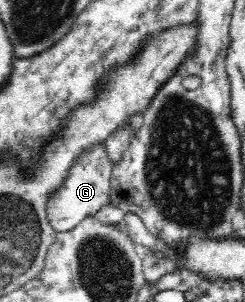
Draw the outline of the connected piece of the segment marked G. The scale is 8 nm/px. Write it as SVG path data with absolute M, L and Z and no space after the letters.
M103 143L93 147L88 154L83 154L73 163L68 180L60 190L48 200L48 221L59 232L68 232L78 226L87 217L93 217L104 205L110 202L110 176L114 166L109 163Z

